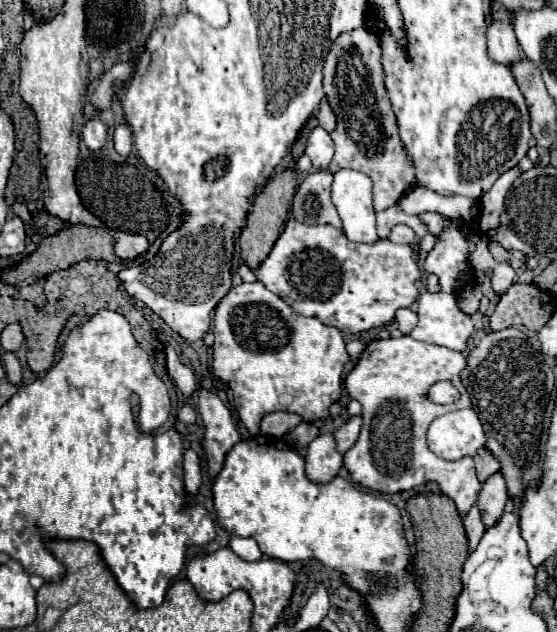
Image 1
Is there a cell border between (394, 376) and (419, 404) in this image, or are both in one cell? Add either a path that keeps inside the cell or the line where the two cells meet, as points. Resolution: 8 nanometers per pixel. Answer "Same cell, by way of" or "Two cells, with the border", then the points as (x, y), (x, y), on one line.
Same cell, by way of (409, 390)

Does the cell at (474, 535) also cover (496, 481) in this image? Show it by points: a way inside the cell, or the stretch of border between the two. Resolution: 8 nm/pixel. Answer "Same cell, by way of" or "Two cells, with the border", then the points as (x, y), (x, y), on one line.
Two cells, with the border (477, 504), (478, 510), (481, 512), (483, 525), (485, 525), (486, 529)

